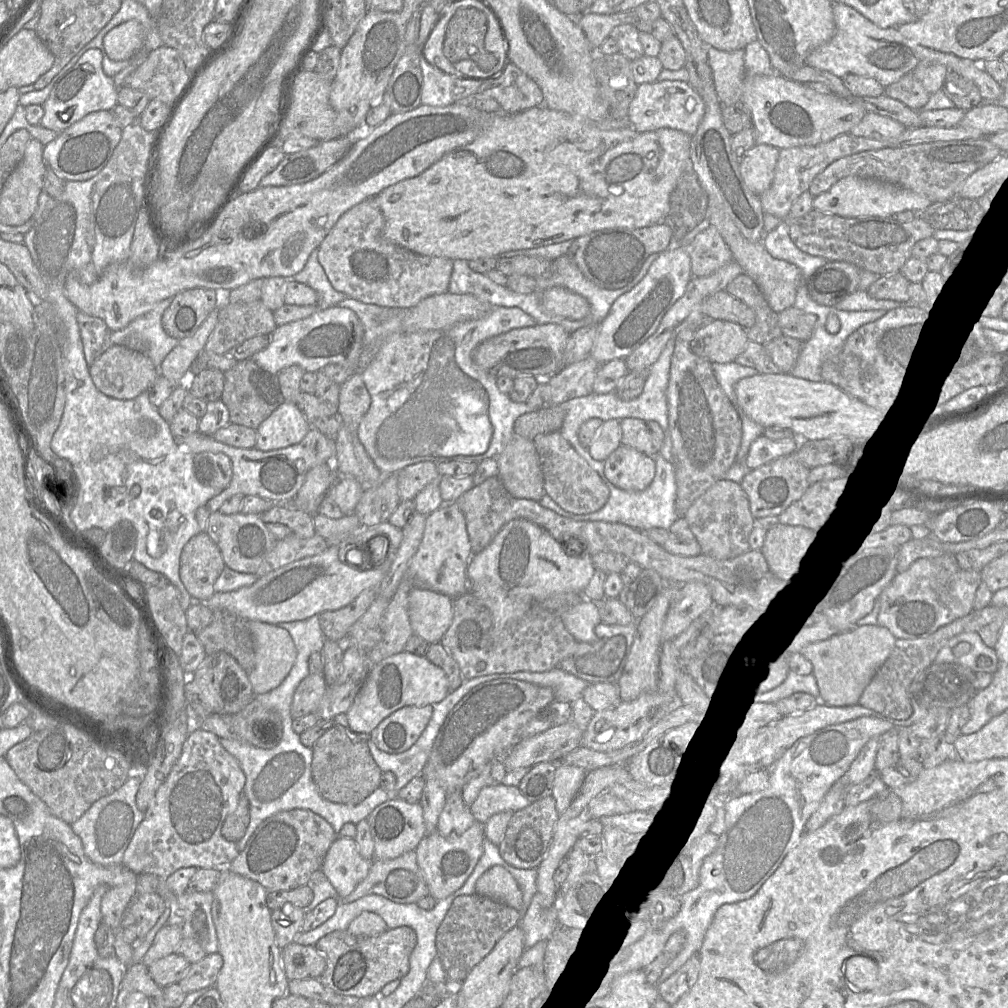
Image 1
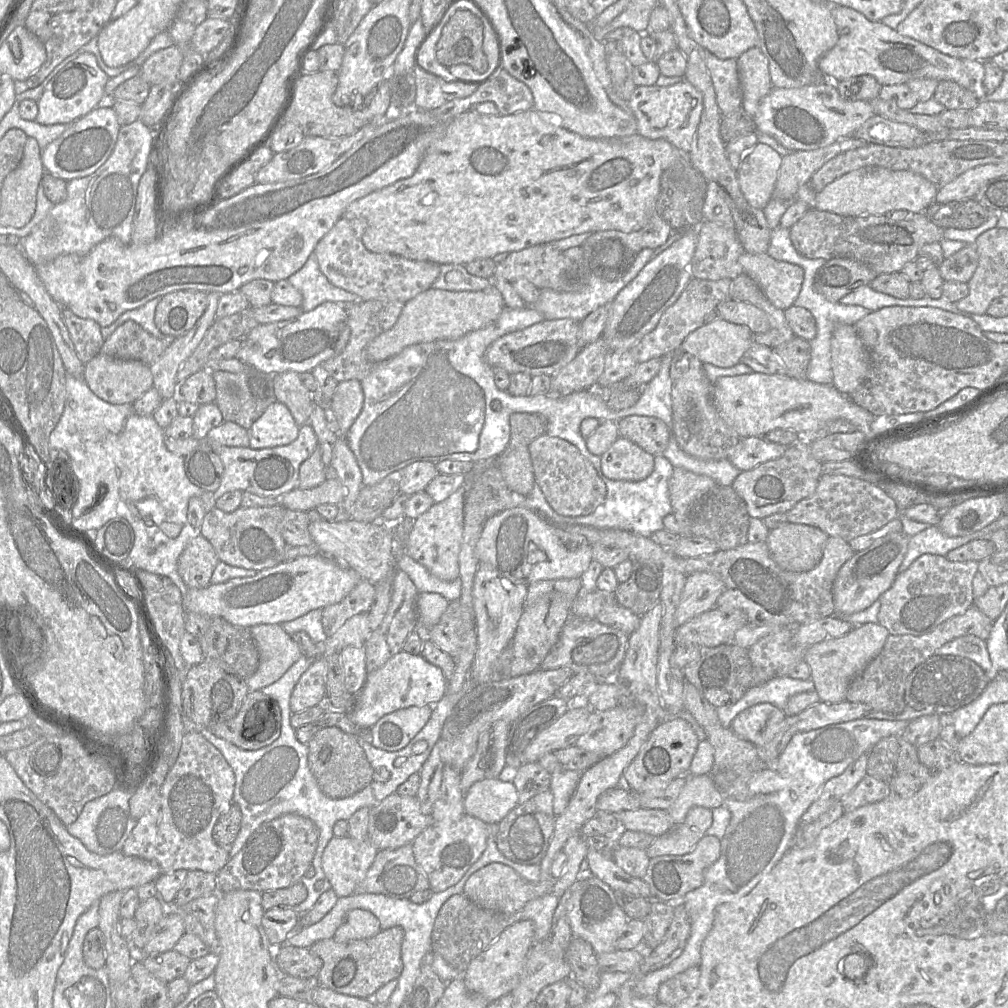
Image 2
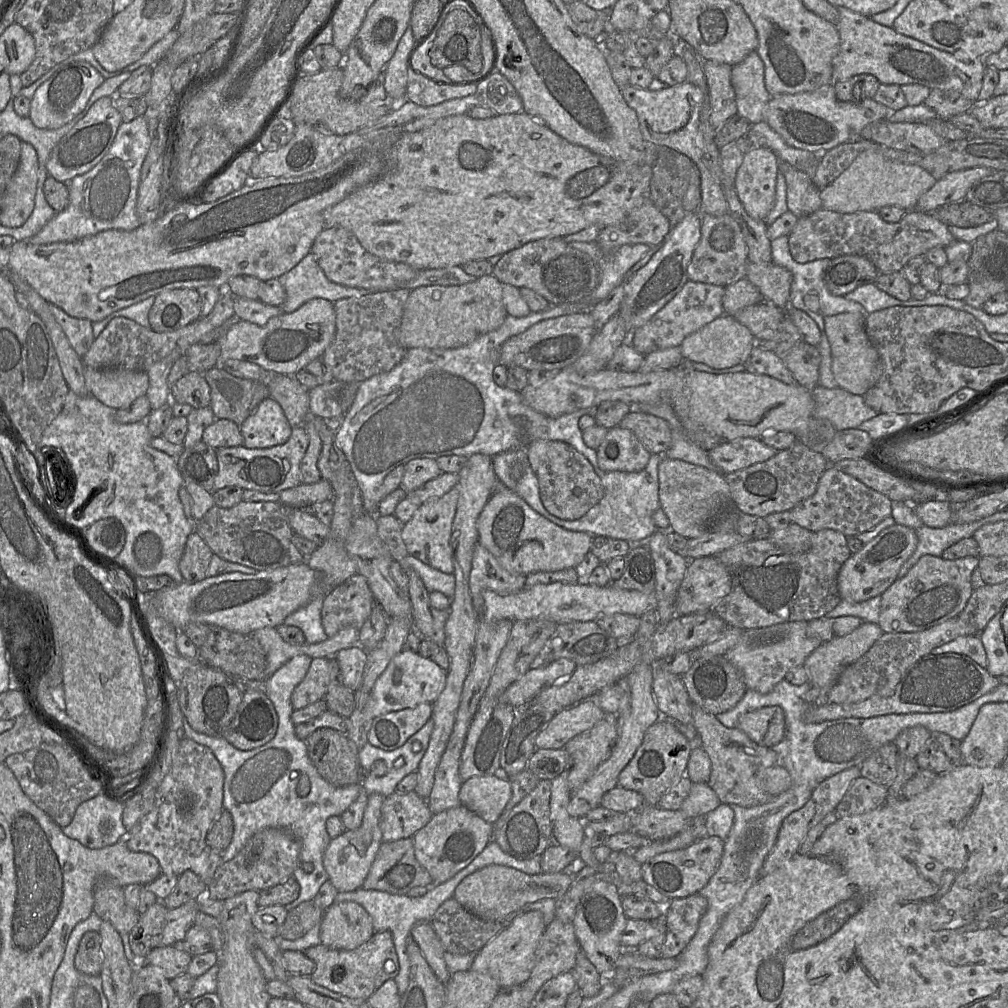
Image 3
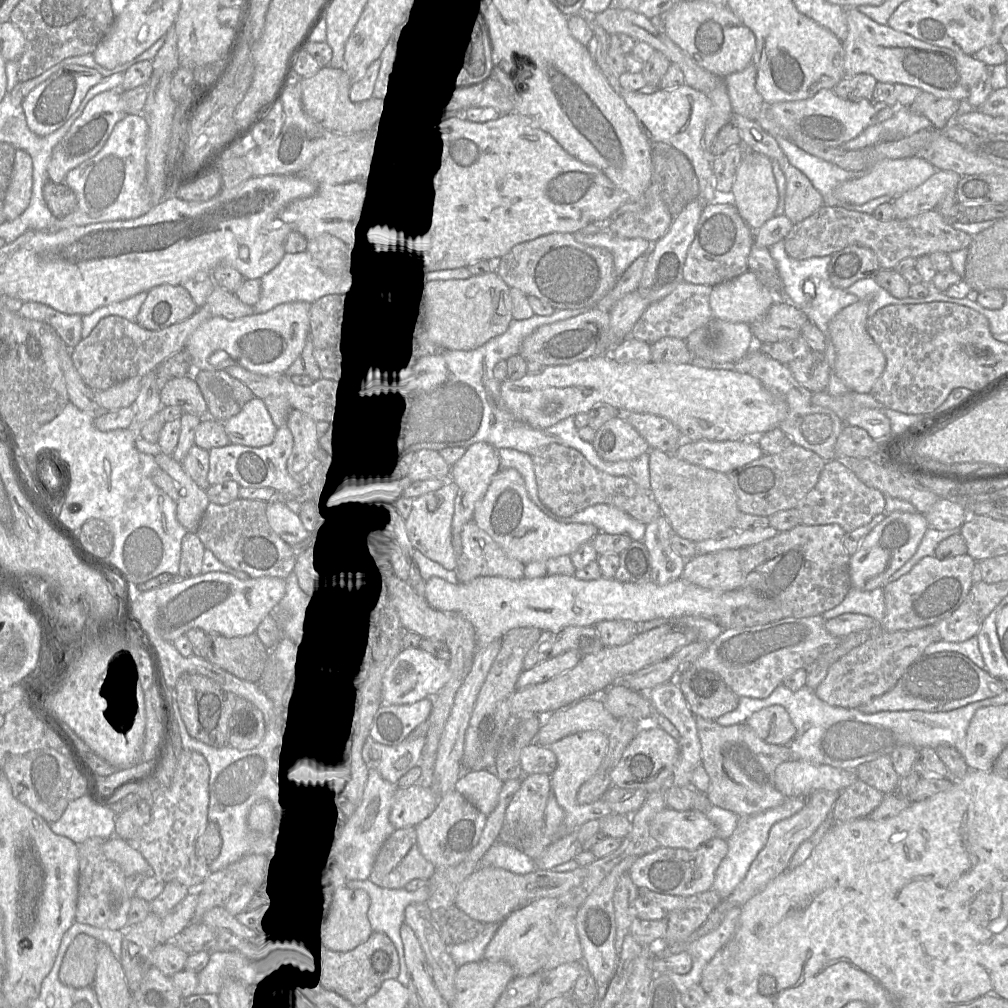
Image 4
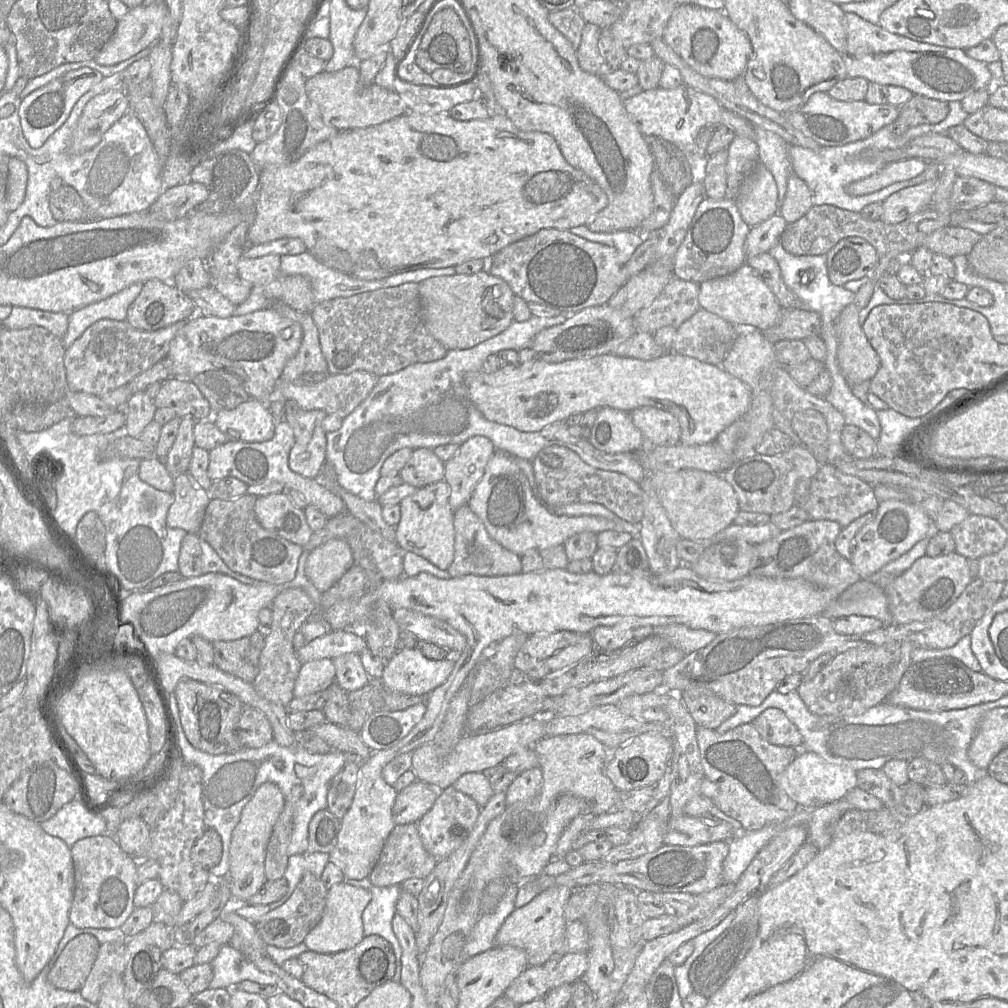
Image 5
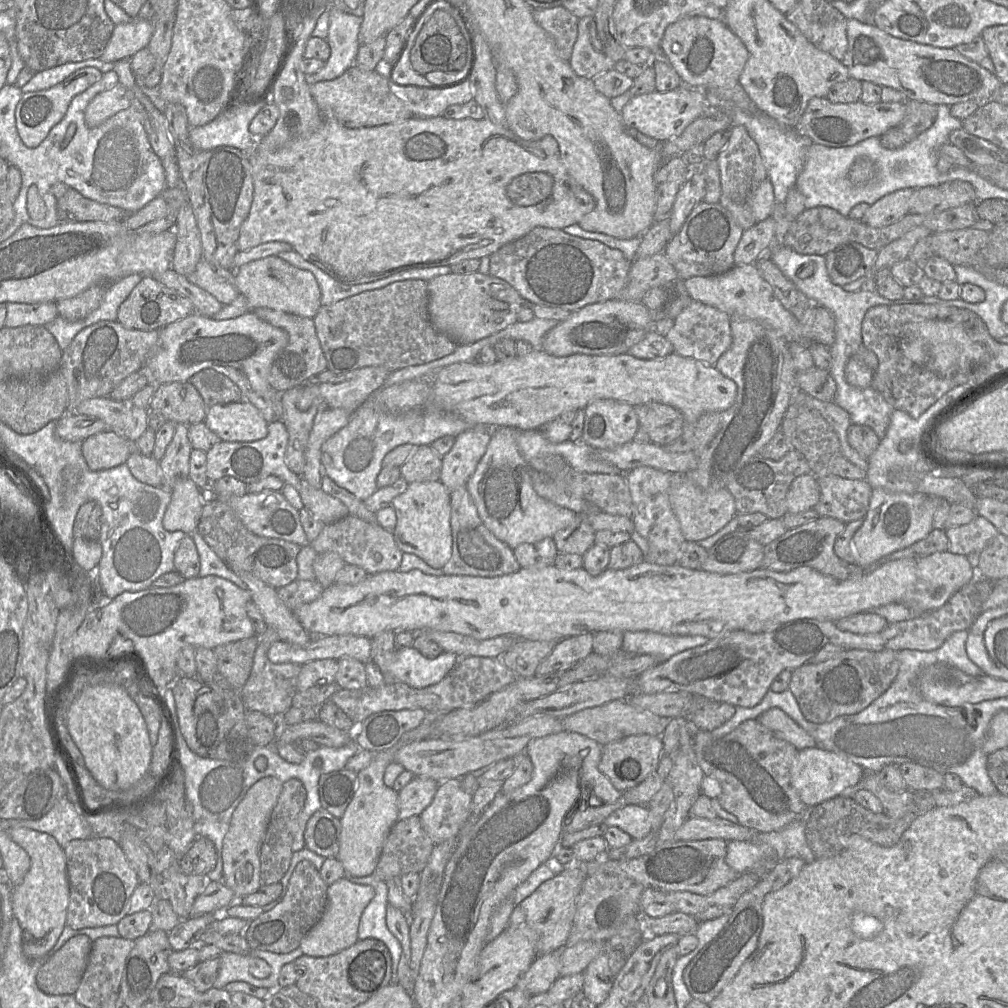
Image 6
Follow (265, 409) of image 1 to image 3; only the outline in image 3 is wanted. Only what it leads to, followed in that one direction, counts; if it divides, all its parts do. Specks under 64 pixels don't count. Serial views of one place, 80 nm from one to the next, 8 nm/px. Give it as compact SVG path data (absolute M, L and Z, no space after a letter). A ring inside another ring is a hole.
M213 367L203 375L210 386L210 407L217 419L231 420L240 426L264 399L270 397L267 385L233 376L220 367Z

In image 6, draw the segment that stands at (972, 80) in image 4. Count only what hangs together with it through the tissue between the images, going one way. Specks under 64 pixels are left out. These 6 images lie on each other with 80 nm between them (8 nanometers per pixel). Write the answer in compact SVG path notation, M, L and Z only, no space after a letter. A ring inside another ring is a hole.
M847 19L846 34L848 47L842 63L850 78L891 87L903 93L906 100L937 106L972 100L980 106L993 100L1002 86L994 73L964 57L955 48L938 48L896 38L872 23L856 19Z

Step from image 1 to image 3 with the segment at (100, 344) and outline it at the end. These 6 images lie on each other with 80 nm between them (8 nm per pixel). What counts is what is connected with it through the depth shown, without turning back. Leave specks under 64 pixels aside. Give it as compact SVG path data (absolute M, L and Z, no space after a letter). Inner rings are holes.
M50 304L50 310L67 336L72 348L82 358L96 339L93 334L93 322L70 316L53 304Z

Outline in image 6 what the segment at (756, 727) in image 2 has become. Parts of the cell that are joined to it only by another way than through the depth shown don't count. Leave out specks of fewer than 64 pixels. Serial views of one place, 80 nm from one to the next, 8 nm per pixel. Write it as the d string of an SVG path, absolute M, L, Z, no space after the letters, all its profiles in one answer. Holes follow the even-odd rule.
M780 708L768 709L758 720L777 738L790 743L798 751L817 746L814 738Z

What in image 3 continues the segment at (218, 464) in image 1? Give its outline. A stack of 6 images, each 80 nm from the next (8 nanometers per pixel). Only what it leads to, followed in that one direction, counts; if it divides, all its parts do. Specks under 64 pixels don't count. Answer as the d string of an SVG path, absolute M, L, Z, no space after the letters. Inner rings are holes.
M200 441L184 449L176 459L178 469L184 481L191 481L211 491L218 472L216 450Z

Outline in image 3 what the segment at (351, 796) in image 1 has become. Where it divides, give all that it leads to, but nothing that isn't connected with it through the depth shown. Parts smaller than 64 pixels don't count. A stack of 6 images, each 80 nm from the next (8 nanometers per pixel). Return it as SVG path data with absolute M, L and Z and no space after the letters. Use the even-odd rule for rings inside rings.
M320 728L305 742L309 758L328 783L336 787L361 784L363 775L359 750L346 734L331 728Z

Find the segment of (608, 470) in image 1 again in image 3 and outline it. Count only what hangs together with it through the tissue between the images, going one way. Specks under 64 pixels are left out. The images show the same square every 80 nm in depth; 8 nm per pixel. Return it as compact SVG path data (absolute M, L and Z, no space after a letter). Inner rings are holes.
M620 426L608 430L596 452L599 467L607 472L639 472L651 457L636 436Z

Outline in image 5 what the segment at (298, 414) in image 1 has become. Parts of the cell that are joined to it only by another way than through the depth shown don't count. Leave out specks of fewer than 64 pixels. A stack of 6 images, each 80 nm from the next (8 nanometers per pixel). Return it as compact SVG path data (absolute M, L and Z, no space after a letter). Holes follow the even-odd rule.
M249 399L231 410L218 411L212 417L228 441L264 442L270 440L274 435L276 421L267 405L256 399Z

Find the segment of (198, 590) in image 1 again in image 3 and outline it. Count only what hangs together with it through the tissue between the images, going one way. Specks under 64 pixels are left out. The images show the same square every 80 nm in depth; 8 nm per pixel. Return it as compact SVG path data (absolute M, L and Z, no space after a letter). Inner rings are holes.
M193 531L187 538L179 562L180 573L187 583L196 583L206 578L206 571L213 556L207 543Z

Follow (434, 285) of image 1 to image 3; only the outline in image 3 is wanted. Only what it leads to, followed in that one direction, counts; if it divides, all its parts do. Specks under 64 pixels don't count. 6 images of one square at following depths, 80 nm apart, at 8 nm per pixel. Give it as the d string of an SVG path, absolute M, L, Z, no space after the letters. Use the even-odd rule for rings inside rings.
M342 226L324 229L315 239L311 252L329 280L343 286L366 289L371 293L405 289L406 283L419 271L408 264L386 261L369 253L357 237Z

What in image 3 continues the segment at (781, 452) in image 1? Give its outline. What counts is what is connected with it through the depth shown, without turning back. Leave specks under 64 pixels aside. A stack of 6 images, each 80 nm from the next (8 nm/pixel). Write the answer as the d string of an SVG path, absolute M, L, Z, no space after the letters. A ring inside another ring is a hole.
M746 437L723 441L708 451L708 455L719 469L718 472L725 475L766 461L778 452L775 448L765 445L760 438Z

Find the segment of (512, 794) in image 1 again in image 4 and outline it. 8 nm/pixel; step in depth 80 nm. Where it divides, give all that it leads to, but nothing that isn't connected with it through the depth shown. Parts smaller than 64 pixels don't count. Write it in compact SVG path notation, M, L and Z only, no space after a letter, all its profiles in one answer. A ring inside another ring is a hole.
M490 769L464 771L454 790L487 816L497 805L503 783Z

